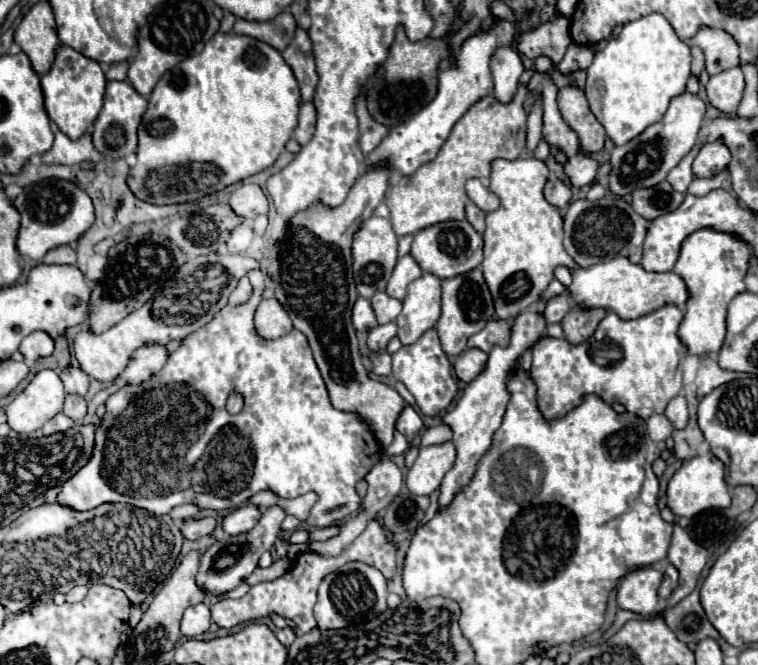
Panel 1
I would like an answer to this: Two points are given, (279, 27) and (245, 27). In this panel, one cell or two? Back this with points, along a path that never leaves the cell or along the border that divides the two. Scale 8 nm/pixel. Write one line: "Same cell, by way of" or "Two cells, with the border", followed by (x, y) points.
Same cell, by way of (262, 32)

